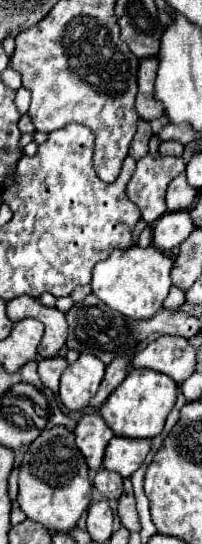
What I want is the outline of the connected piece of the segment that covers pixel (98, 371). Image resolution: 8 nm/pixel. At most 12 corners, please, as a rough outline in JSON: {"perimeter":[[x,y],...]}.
{"perimeter":[[80,355],[60,377],[68,411],[90,407],[106,365]]}

